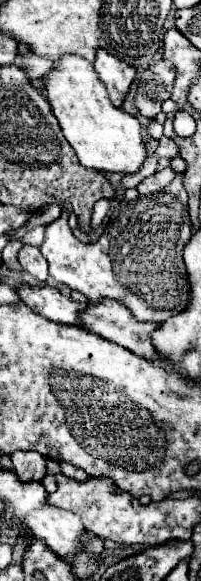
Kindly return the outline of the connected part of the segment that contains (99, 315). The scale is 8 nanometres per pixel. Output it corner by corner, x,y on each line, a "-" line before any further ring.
104,300
102,304
90,304
86,308
86,312
82,312
82,322
84,322
84,328
118,344
118,346
124,346
128,348
130,352
146,358
146,360
152,360
152,362
158,362
162,368
174,368
174,362
172,360
166,360
164,356
160,356
156,350
154,350
154,344
152,344
152,332
156,328
160,328
160,324
154,324
154,322
138,322
134,318
134,314
124,306
124,304
118,304
116,300

